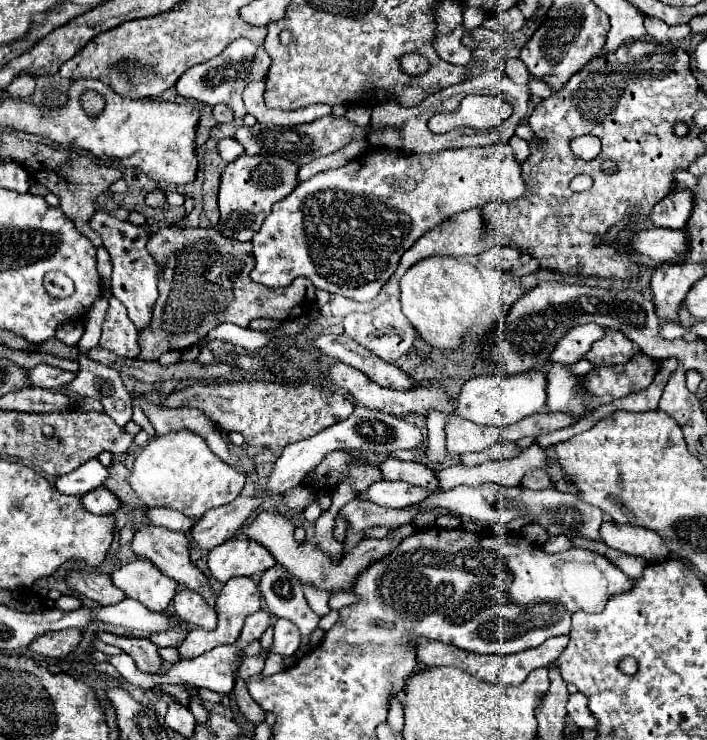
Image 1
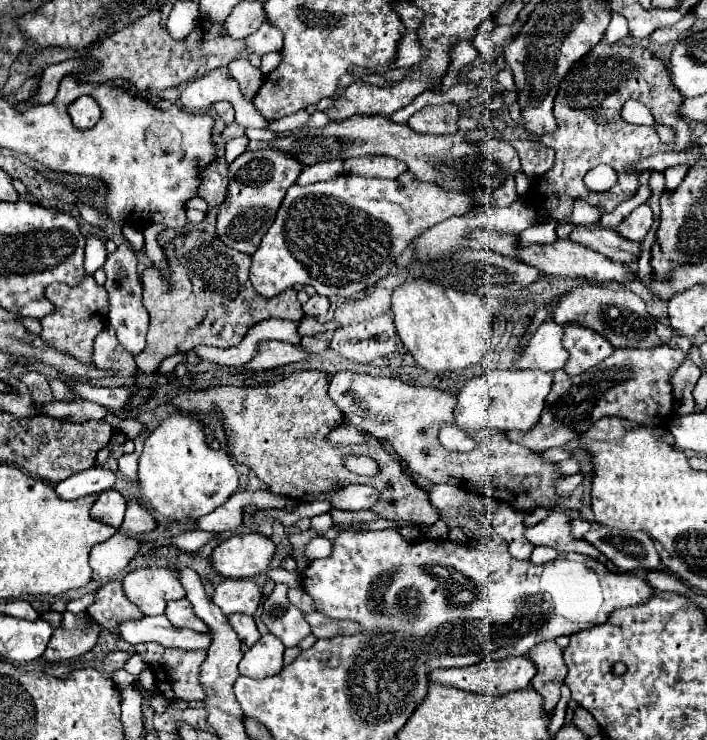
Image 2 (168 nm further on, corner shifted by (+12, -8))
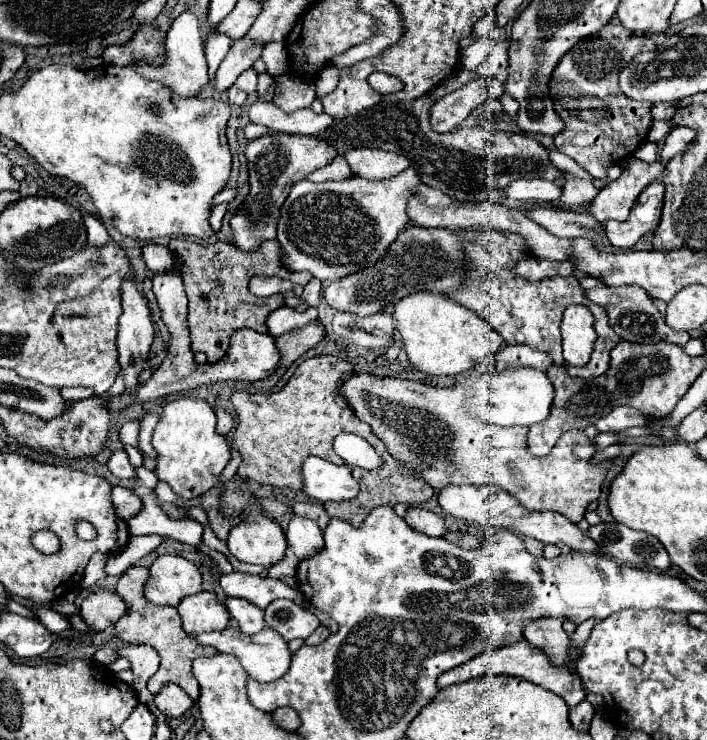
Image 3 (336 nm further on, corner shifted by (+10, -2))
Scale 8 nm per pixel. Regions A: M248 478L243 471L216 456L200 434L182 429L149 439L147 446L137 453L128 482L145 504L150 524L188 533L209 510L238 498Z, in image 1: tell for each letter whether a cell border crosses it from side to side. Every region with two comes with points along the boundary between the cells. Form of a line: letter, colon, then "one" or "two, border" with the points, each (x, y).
A: two, border (146, 508), (153, 506), (169, 507), (196, 519)

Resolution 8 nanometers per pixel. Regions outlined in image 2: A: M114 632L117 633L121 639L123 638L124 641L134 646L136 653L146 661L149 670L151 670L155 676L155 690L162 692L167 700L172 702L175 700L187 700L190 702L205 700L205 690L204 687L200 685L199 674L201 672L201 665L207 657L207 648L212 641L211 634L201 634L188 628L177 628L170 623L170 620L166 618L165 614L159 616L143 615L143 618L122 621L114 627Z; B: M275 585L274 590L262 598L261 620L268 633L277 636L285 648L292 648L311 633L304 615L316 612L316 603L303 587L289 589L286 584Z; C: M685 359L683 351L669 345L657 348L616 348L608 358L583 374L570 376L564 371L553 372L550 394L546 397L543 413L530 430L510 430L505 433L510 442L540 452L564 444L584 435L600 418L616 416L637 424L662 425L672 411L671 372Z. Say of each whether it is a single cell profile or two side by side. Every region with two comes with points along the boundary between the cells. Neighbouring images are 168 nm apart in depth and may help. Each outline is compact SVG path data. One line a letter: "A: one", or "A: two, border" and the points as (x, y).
A: two, border (135, 647), (141, 642), (154, 641), (169, 647), (194, 650), (203, 649), (206, 651)
B: two, border (289, 589), (286, 595), (288, 600), (304, 614)
C: one

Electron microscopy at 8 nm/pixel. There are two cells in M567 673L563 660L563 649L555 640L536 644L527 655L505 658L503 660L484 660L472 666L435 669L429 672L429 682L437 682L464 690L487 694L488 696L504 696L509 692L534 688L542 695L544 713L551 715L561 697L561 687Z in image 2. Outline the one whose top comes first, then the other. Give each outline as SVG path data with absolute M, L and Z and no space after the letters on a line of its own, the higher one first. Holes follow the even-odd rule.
M555 640L536 644L527 656L536 665L531 687L542 695L544 713L551 715L561 697L561 687L567 673L563 649Z
M516 656L503 660L484 660L472 666L455 668L435 669L429 672L429 682L437 682L464 690L487 694L488 696L504 696L509 692L514 692L531 687L531 680L536 675L536 665L527 656Z

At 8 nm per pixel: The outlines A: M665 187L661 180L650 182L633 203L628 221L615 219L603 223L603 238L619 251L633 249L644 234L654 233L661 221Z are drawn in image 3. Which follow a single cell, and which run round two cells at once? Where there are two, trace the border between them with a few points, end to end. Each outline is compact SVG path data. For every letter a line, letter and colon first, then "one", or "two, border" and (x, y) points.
A: one

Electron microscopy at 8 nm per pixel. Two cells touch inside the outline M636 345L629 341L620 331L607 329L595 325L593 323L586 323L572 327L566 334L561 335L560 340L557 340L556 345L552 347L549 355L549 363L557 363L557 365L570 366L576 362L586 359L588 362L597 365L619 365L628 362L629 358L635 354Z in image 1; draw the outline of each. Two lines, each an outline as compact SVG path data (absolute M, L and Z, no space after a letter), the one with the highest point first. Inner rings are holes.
M586 323L572 327L566 334L561 335L556 345L552 347L549 363L570 366L583 360L594 342L604 337L607 327Z
M607 329L604 337L594 342L583 359L597 367L625 364L636 350L636 345L620 331Z

